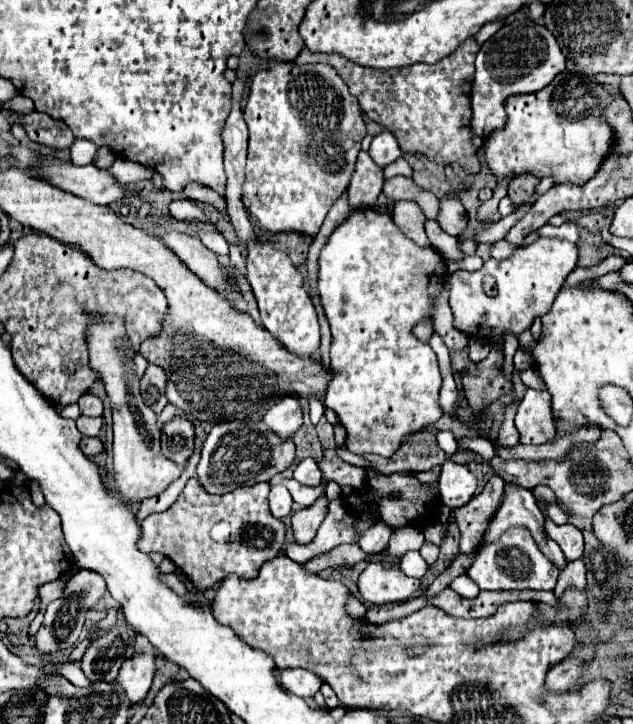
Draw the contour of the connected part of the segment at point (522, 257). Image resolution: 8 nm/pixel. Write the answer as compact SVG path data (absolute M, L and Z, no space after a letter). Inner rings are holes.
M538 238L536 242L522 246L508 260L490 258L476 272L456 270L450 274L450 308L454 314L454 326L468 332L474 338L488 338L490 334L514 332L516 336L530 328L536 316L544 316L552 306L552 300L562 288L566 276L576 268L578 246L556 238ZM484 276L496 280L496 296L484 292Z

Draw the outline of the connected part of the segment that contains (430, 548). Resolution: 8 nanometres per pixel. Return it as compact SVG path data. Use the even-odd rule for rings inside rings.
M425 542L420 549L420 553L426 563L430 566L432 565L438 558L439 554L439 546L431 544L429 542Z

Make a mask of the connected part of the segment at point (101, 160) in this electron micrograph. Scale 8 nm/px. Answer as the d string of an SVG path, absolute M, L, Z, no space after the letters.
M102 146L102 148L98 150L98 158L96 158L94 164L96 164L98 168L108 168L114 160L116 160L116 156L110 154L110 148L108 148L108 146Z

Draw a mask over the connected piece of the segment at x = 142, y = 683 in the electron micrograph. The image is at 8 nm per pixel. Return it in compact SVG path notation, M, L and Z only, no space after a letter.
M158 652L136 654L132 660L126 660L120 668L116 684L126 692L132 704L138 704L140 700L144 700L144 696L150 690L150 684L154 678L154 656L156 654Z

